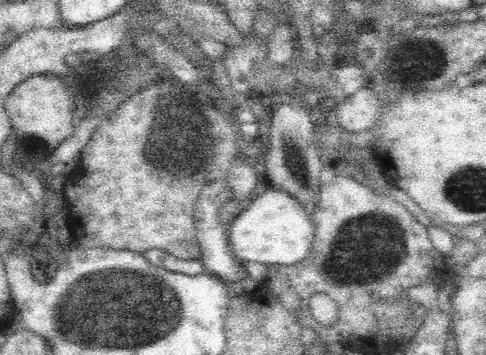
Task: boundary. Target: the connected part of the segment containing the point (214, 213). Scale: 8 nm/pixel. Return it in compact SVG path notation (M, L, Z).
M218 180L212 184L206 184L204 192L198 196L196 204L194 204L194 228L196 228L196 238L200 242L200 250L202 250L202 264L204 264L204 272L210 276L216 276L224 282L228 282L228 286L234 286L238 292L242 292L242 284L248 284L244 274L242 274L242 264L240 260L236 260L236 256L232 254L230 246L228 246L228 224L230 220L224 220L224 224L220 222L220 208L224 202L230 202L232 198L232 188L228 186L226 180Z

